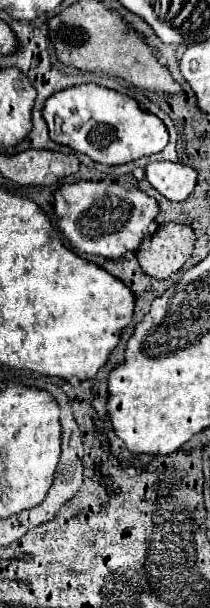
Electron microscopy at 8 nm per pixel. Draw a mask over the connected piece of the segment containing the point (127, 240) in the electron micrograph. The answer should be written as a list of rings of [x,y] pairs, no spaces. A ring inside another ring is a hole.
[[[74,181],[62,183],[56,189],[54,213],[60,231],[64,237],[68,237],[74,249],[90,255],[118,259],[124,253],[134,253],[138,249],[146,227],[158,215],[158,203],[132,183]]]

